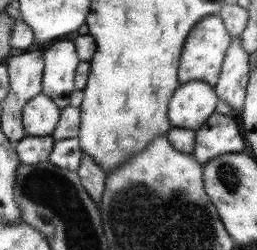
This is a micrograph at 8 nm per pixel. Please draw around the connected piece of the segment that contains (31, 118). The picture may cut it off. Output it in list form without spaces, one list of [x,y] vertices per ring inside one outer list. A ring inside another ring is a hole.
[[[39,93],[25,103],[22,123],[26,136],[49,136],[60,122],[60,107],[48,95]]]

